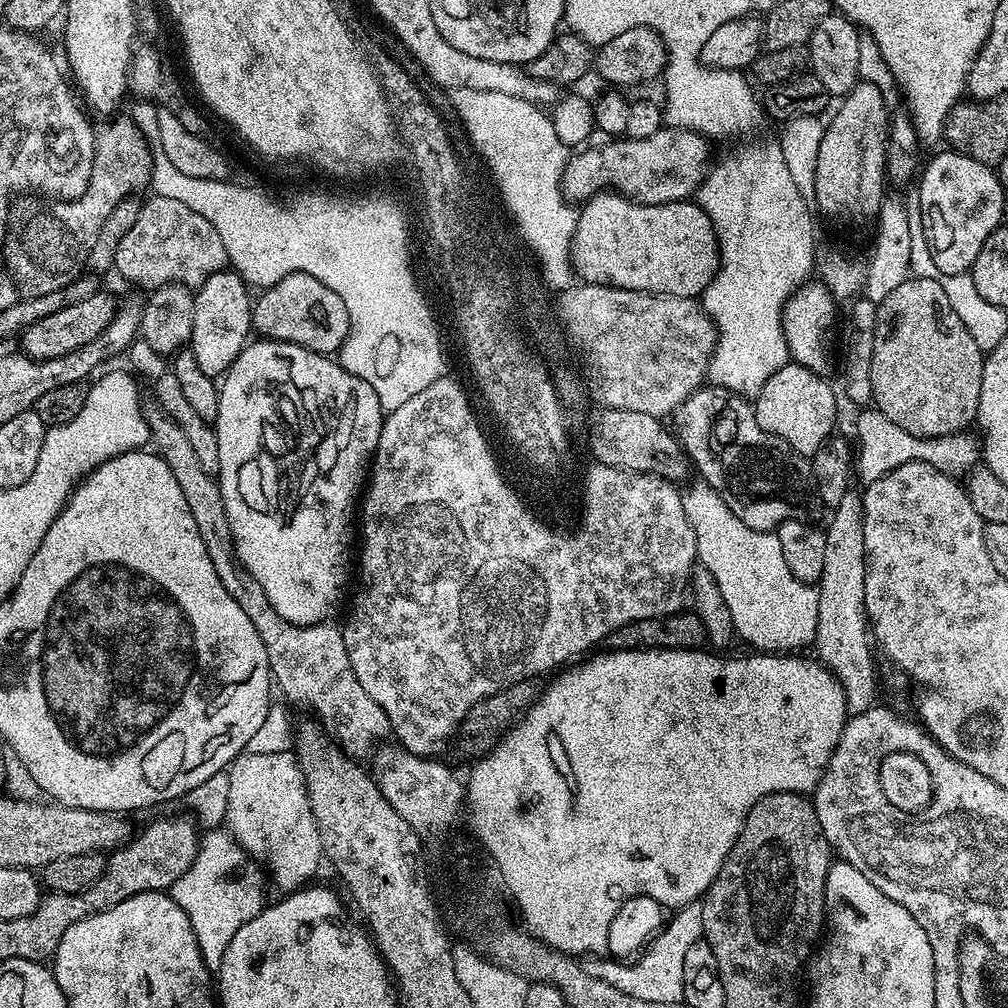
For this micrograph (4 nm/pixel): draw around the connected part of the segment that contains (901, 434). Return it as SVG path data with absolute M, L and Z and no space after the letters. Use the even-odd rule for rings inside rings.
M866 408L859 412L862 413L858 416L856 430L858 432L860 448L857 442L858 447L856 452L858 455L858 480L860 476L862 482L861 485L867 486L872 484L880 476L883 476L886 471L885 466L891 465L893 460L895 460L896 464L905 464L911 460L921 460L930 466L934 466L939 472L946 472L960 476L971 471L981 459L982 450L980 442L977 437L975 439L972 436L973 433L963 432L954 435L936 436L934 439L923 439L921 436L912 435L908 431L902 430L900 426L896 423L892 423L891 420L886 418L886 416L877 408Z

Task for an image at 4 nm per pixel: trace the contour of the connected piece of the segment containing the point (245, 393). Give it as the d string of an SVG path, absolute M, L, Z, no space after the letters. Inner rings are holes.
M256 338L245 344L244 349L234 358L228 371L222 377L219 385L219 400L217 416L214 421L214 435L218 446L218 462L220 471L218 483L220 493L226 506L226 514L232 531L232 542L236 545L236 559L240 561L248 575L253 576L262 586L270 606L286 618L286 622L295 624L323 624L333 619L336 607L344 596L344 587L348 584L348 575L354 572L354 520L352 515L358 512L358 497L366 484L373 456L376 455L378 438L382 434L385 412L380 405L378 394L365 380L354 374L345 372L344 368L331 355L322 352L312 352L301 344L291 344L285 340L269 340Z

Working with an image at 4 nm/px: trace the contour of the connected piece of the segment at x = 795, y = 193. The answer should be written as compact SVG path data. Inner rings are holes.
M779 143L772 144L752 144L745 152L740 152L737 156L728 156L721 164L713 163L704 174L704 180L694 193L695 203L700 205L702 211L710 218L710 222L716 231L716 237L720 243L720 269L714 274L714 278L706 286L702 293L702 303L704 309L708 311L708 316L716 326L716 349L712 352L712 357L708 363L707 379L717 388L729 388L731 392L739 392L745 397L755 397L757 392L762 390L762 386L782 366L789 363L788 346L783 330L784 304L801 284L805 283L813 275L814 257L817 253L818 242L816 242L816 232L812 229L813 209L802 198L798 186L794 186L794 177L786 167L786 158L782 158L782 150Z

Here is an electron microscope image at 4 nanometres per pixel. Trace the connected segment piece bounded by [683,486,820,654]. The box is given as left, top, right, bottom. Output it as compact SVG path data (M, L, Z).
M699 486L700 488L692 488L689 492L683 493L684 509L686 510L686 518L690 518L690 526L696 535L696 555L699 563L706 570L710 570L710 574L714 574L714 582L718 582L718 590L722 590L722 598L726 598L726 606L730 610L730 614L734 618L734 626L736 627L737 637L748 644L753 644L753 649L759 650L764 654L788 654L793 650L804 650L804 648L813 643L816 639L816 627L818 626L818 604L820 602L819 591L813 585L804 584L798 578L794 578L794 574L790 574L790 566L786 566L786 558L782 554L782 542L778 542L775 531L755 532L750 526L746 526L746 522L742 522L742 518L738 518L738 514L734 514L734 510L730 510L730 506L726 506L726 502L722 502L722 498L715 490L707 486Z

